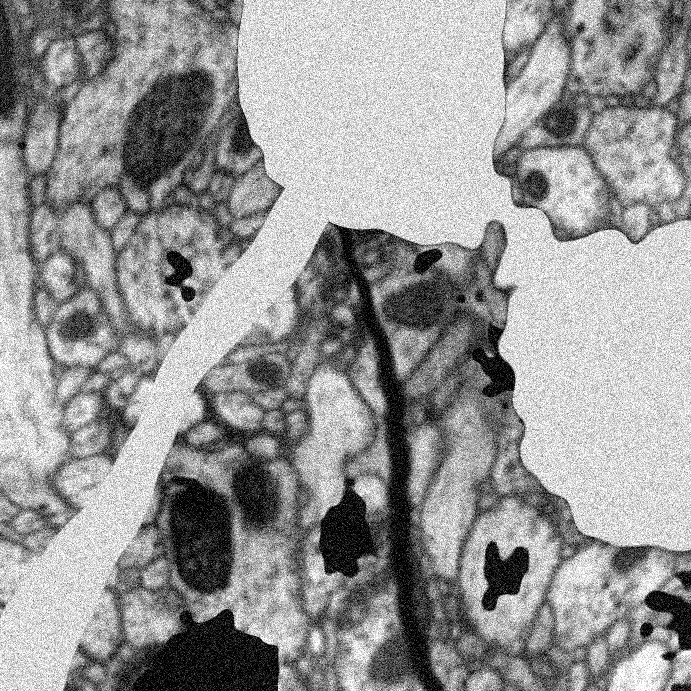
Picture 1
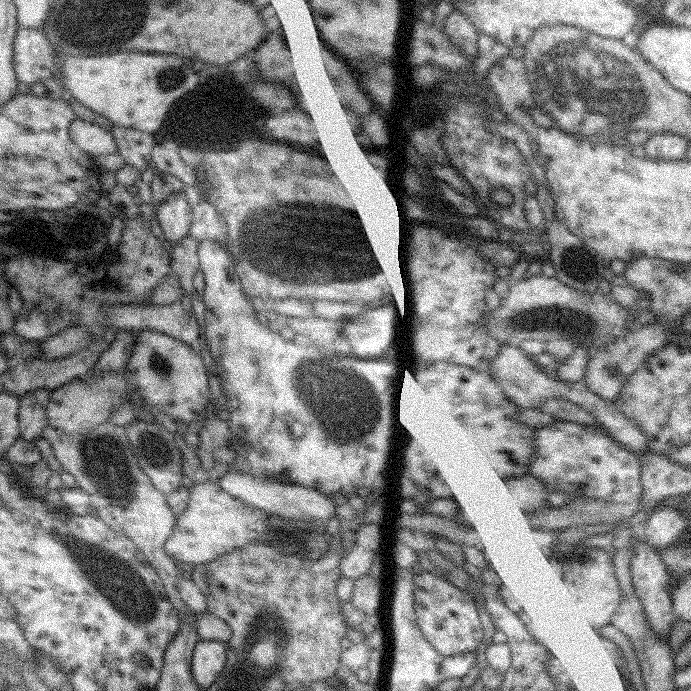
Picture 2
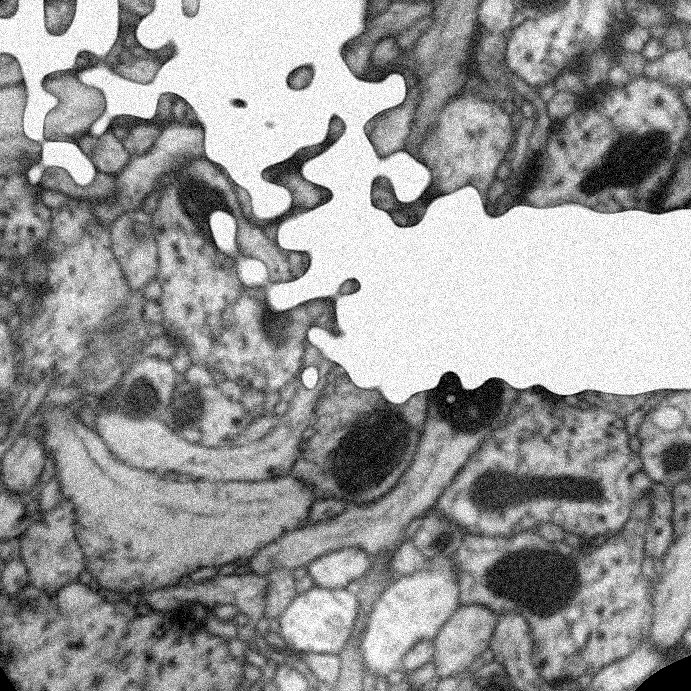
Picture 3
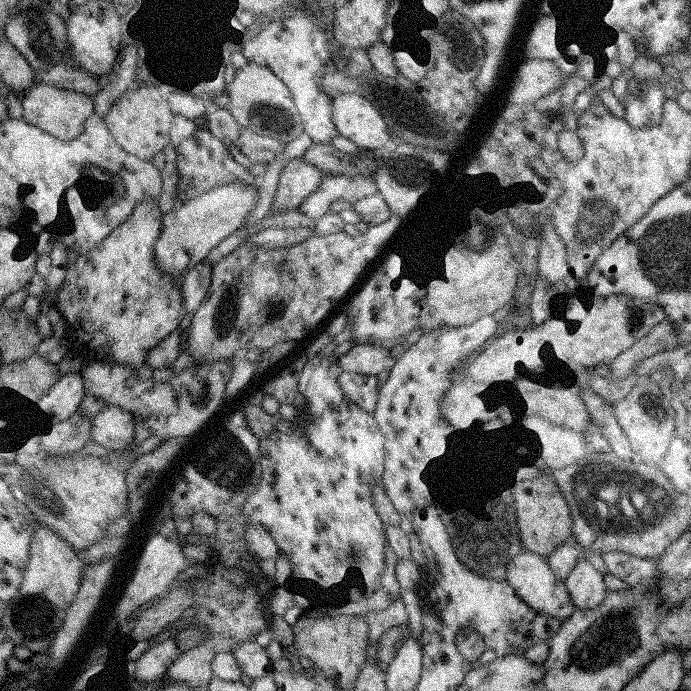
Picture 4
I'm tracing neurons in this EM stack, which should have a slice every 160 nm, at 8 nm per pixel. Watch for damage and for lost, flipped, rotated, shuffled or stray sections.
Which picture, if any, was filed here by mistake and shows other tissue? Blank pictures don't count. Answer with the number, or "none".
4

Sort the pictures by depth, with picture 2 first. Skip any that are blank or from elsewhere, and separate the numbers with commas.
2, 3, 1

